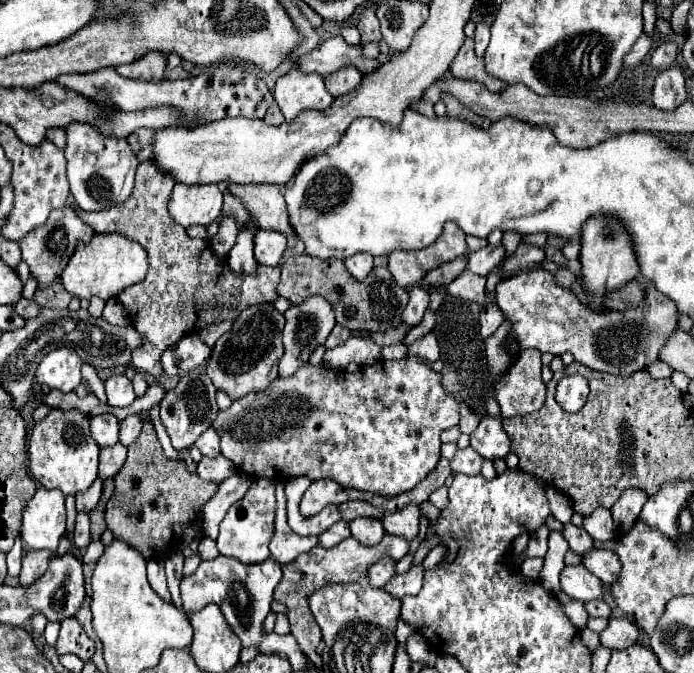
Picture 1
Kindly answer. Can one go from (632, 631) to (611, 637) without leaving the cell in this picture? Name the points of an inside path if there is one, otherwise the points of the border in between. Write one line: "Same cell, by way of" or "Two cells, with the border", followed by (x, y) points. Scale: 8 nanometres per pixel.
Same cell, by way of (619, 629)

